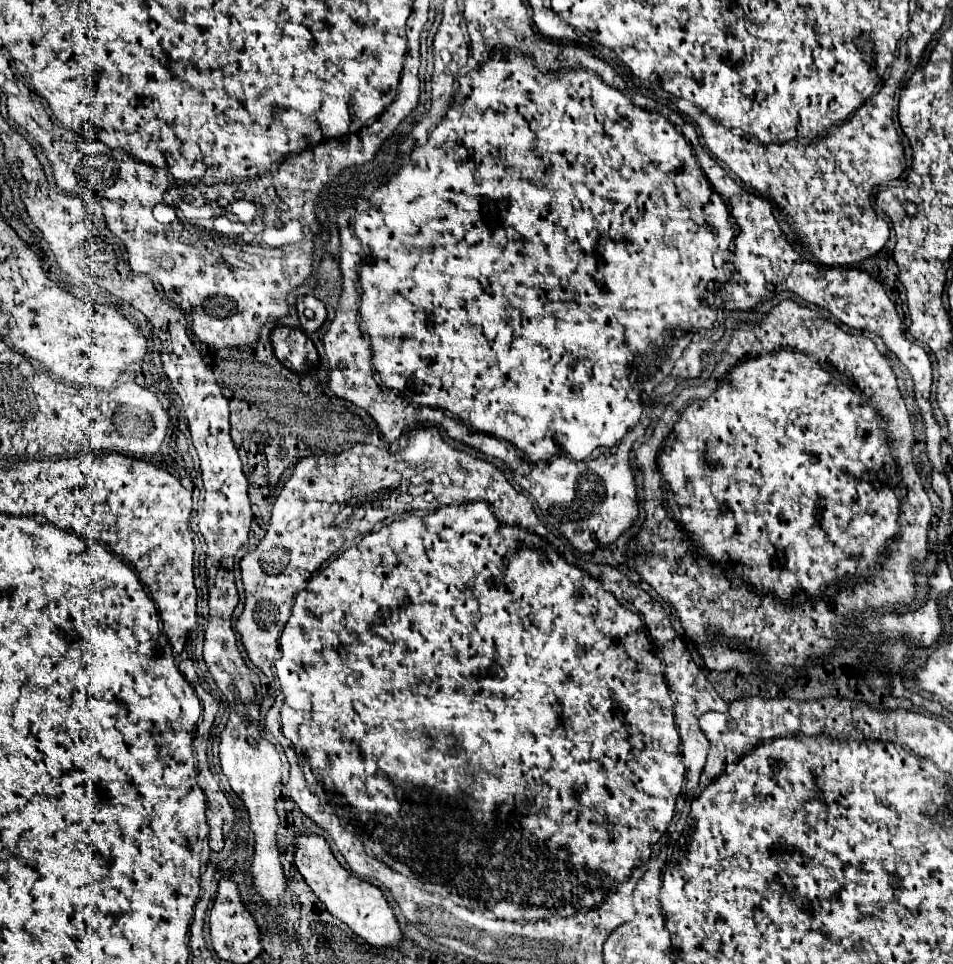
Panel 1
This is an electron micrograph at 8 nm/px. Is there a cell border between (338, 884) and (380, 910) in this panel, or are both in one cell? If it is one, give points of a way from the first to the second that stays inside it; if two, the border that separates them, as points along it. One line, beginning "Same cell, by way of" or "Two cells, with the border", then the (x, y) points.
Same cell, by way of (359, 901)

